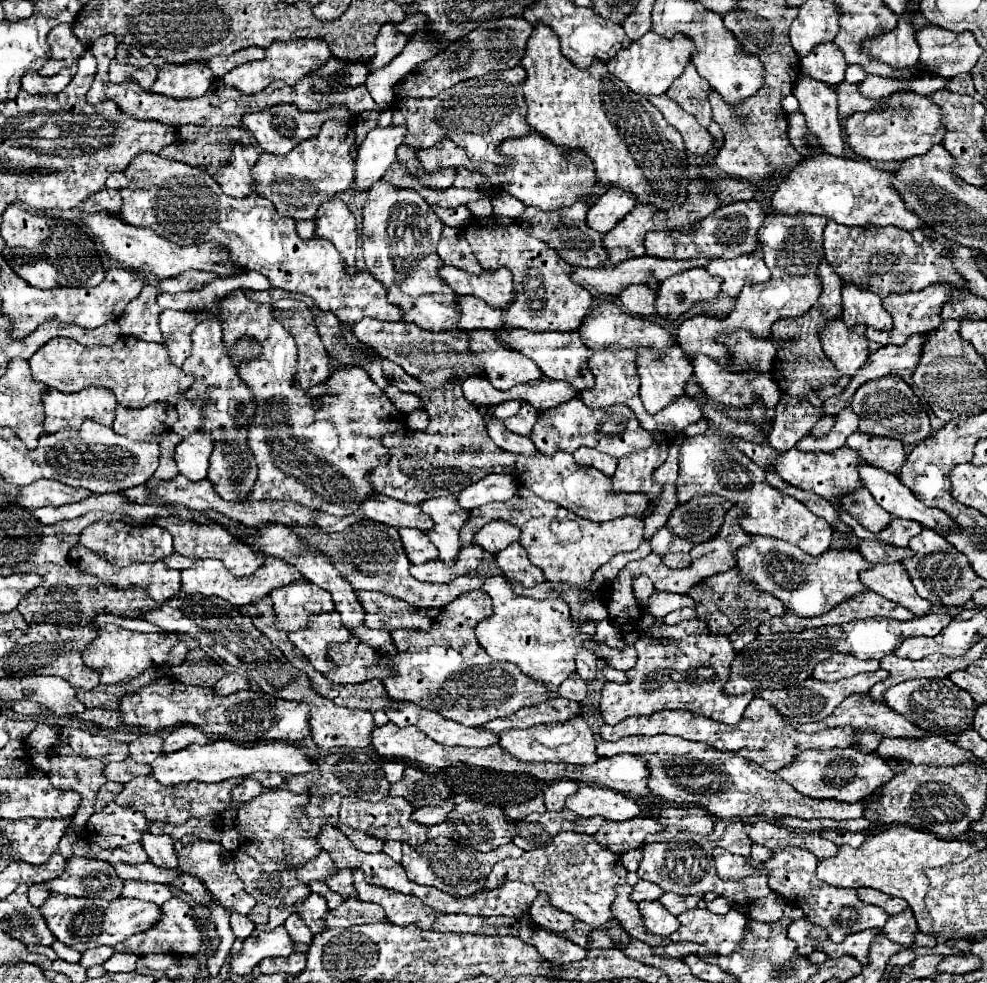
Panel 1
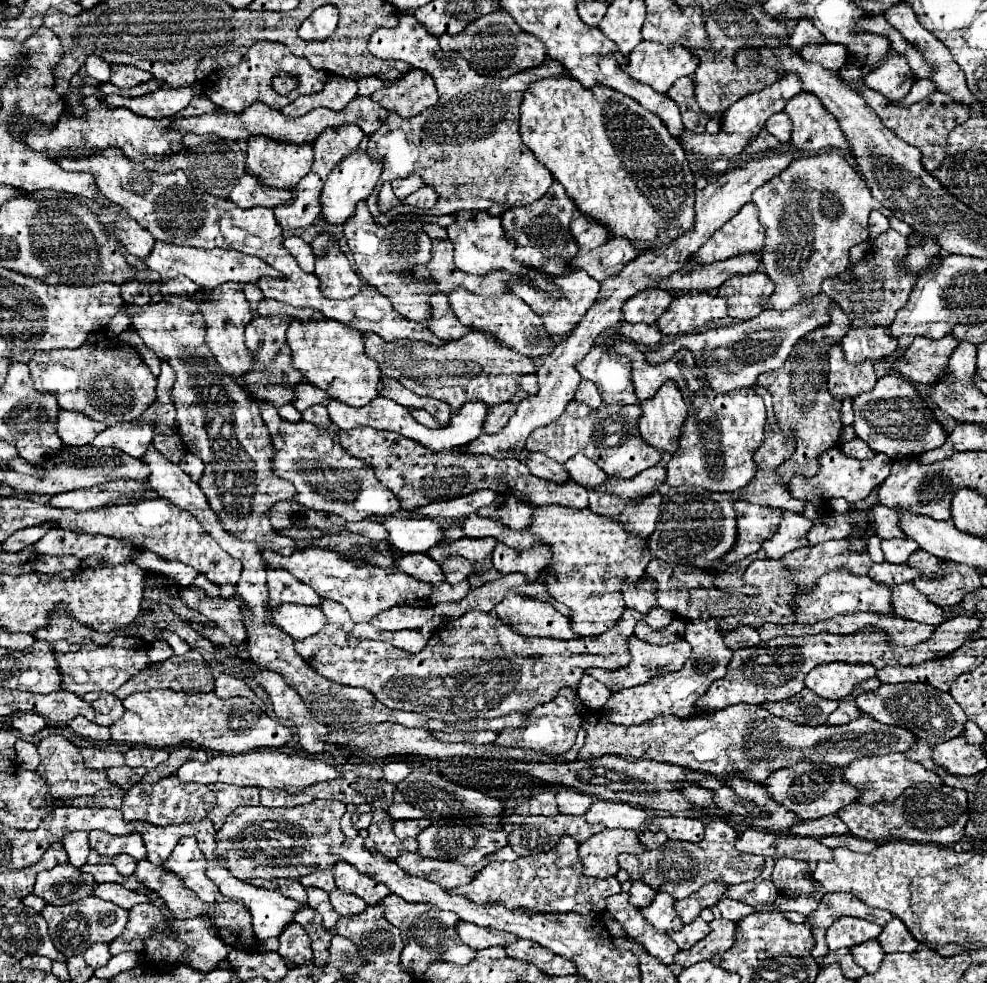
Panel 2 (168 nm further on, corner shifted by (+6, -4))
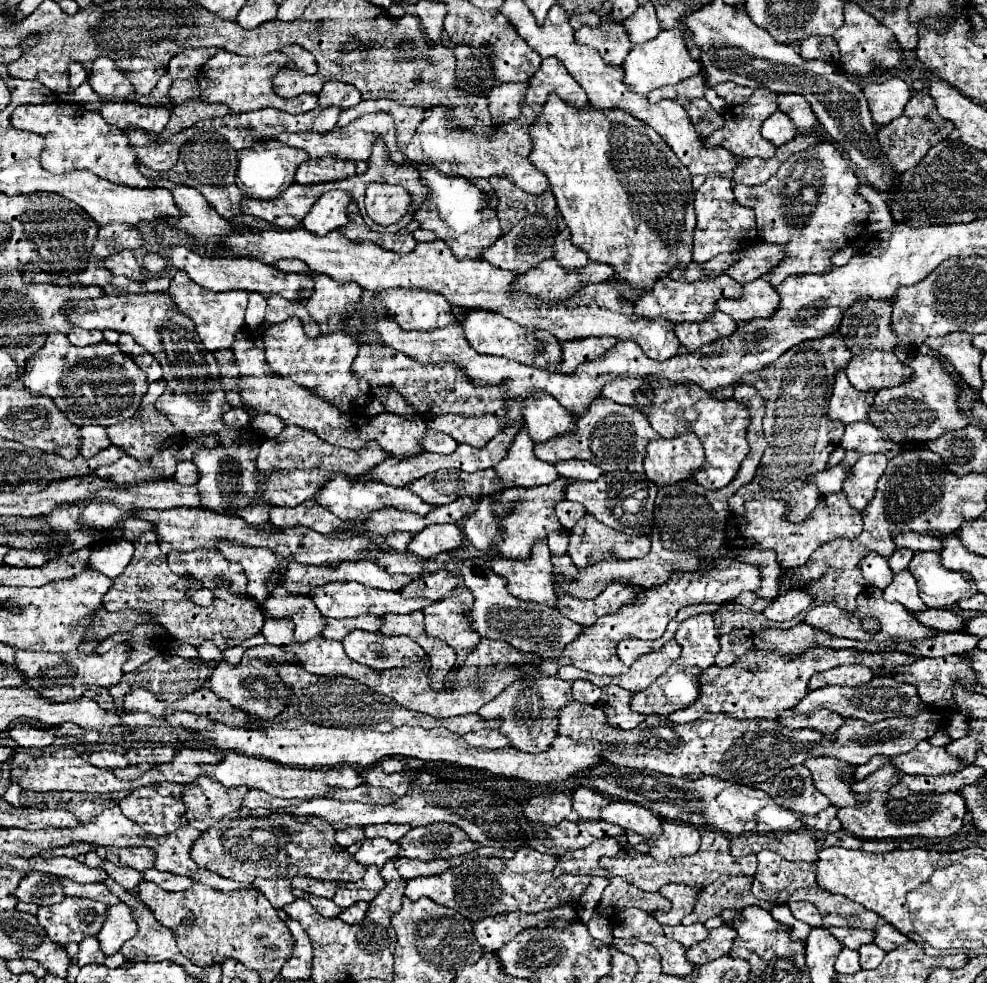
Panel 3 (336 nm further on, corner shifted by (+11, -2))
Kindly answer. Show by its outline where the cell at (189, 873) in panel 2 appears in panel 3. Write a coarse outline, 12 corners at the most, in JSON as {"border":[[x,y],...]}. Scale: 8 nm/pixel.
{"border":[[158,869],[142,873],[146,881],[164,891],[184,891],[192,879],[162,873]]}

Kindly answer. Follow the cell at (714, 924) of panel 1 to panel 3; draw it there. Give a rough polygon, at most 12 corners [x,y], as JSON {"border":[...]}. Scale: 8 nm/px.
{"border":[[662,925],[686,949],[708,937],[704,925]]}

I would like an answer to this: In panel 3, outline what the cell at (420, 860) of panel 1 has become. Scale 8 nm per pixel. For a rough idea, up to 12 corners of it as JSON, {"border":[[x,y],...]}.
{"border":[[394,859],[402,879],[436,875],[450,869],[450,861]]}

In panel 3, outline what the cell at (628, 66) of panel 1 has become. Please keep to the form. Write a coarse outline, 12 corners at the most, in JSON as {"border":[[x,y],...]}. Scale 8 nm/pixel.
{"border":[[664,29],[622,63],[630,91],[648,95],[702,71],[684,35]]}

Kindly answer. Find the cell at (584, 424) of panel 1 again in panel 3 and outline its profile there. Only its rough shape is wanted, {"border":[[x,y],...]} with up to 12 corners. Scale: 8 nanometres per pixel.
{"border":[[600,399],[576,435],[534,447],[540,461],[586,459],[644,473],[648,419]]}

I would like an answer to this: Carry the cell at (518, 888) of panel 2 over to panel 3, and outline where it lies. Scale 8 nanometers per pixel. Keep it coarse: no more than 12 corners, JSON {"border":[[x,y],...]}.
{"border":[[522,847],[410,879],[470,921],[578,907],[586,875],[554,877],[558,857]]}

